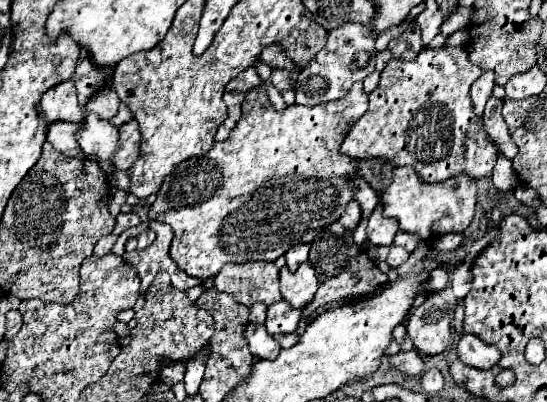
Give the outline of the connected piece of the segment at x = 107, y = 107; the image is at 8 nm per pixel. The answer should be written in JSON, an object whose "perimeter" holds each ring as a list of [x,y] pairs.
{"perimeter":[[[102,89],[100,93],[96,93],[96,97],[90,97],[90,101],[86,103],[86,111],[88,113],[96,113],[100,119],[110,121],[116,111],[118,111],[120,99],[116,95],[114,89]]]}

